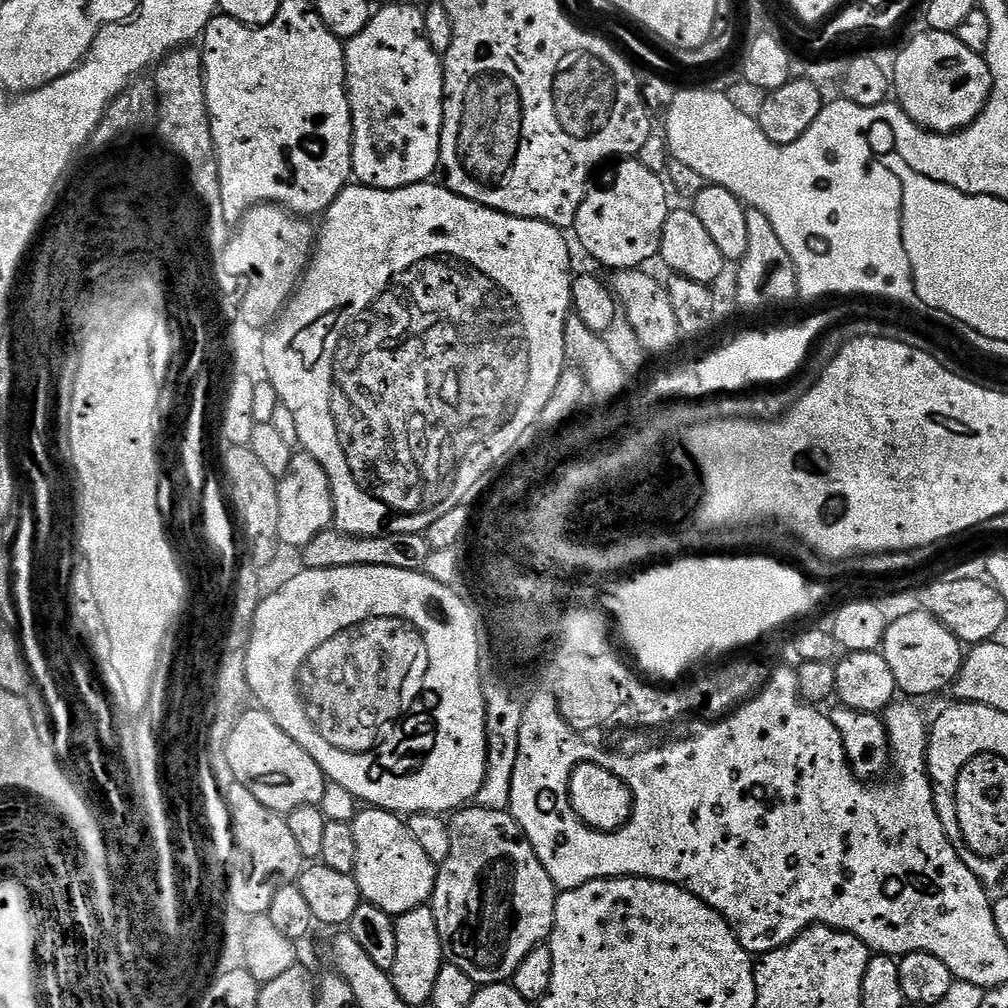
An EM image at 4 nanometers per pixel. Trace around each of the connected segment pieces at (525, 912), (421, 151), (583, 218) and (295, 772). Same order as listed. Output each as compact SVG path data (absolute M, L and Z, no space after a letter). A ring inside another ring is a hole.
M465 806L448 820L448 829L450 854L446 862L439 865L430 901L434 922L438 922L438 938L442 942L444 959L458 966L462 974L470 974L478 986L511 981L521 962L552 935L557 886L550 874L546 874L542 862L538 862L534 846L511 811Z
M411 2L377 7L366 30L347 41L344 49L344 79L352 107L352 171L369 188L423 184L441 167L444 65L441 53L428 41L423 14Z
M640 158L621 159L613 184L597 192L589 191L582 206L578 206L574 233L581 246L611 270L639 269L647 260L655 261L660 250L662 230L670 211L670 188L661 173L659 176L642 161ZM602 212L608 216L602 216Z
M252 706L249 712L244 710L236 716L230 738L227 739L226 757L236 780L242 782L242 786L246 786L246 790L250 790L250 794L254 794L254 798L258 798L258 802L262 802L262 806L266 806L271 812L287 814L307 804L323 805L324 784L326 785L324 771L318 766L318 762L314 762L314 758L310 758L310 754L306 754L306 750L302 750L302 746L298 746L298 742L294 742L294 738L290 738L290 734L286 734L286 730L282 730L282 726L278 726L278 722L274 722L274 718L259 706Z

